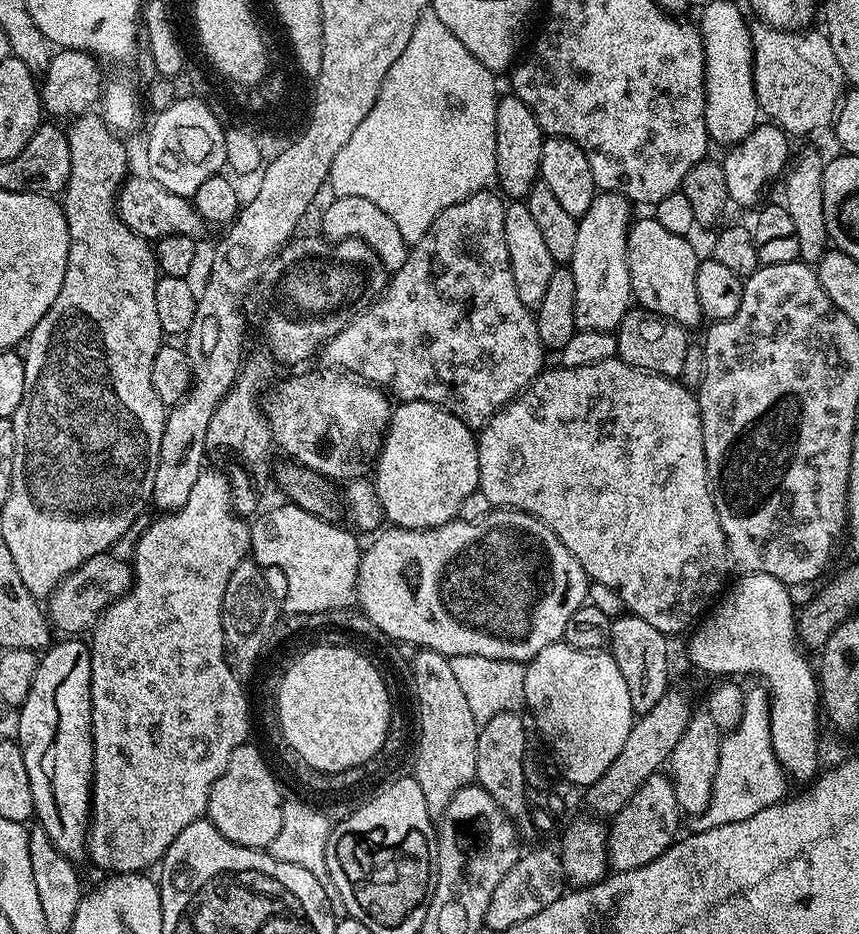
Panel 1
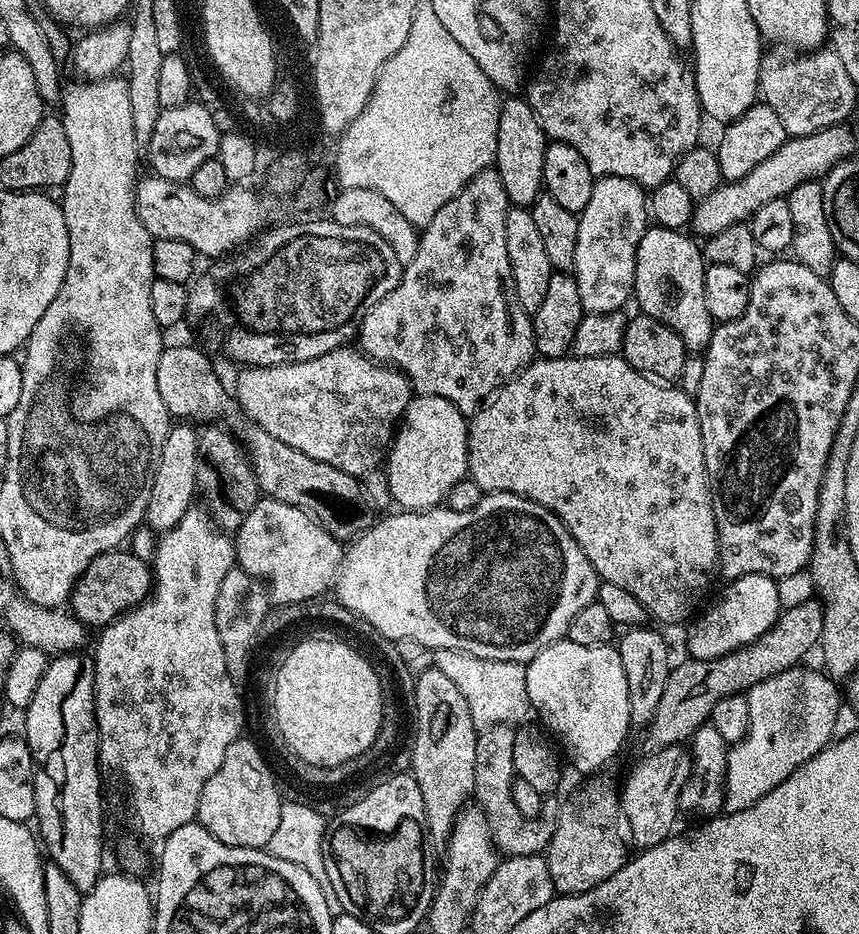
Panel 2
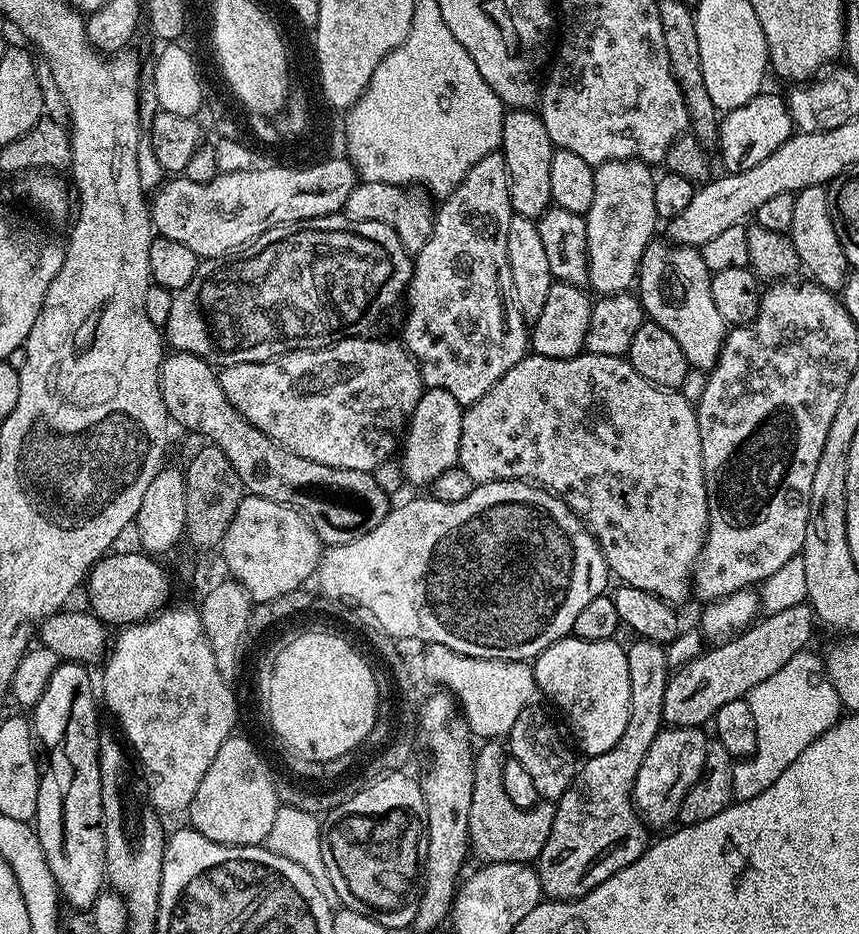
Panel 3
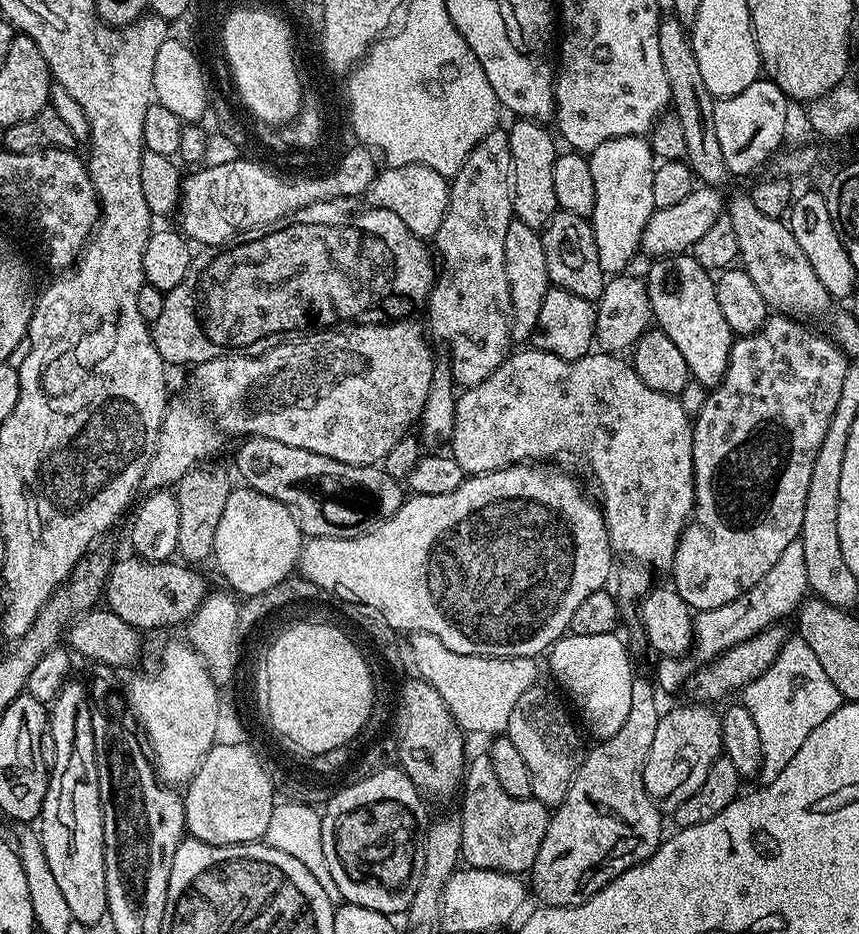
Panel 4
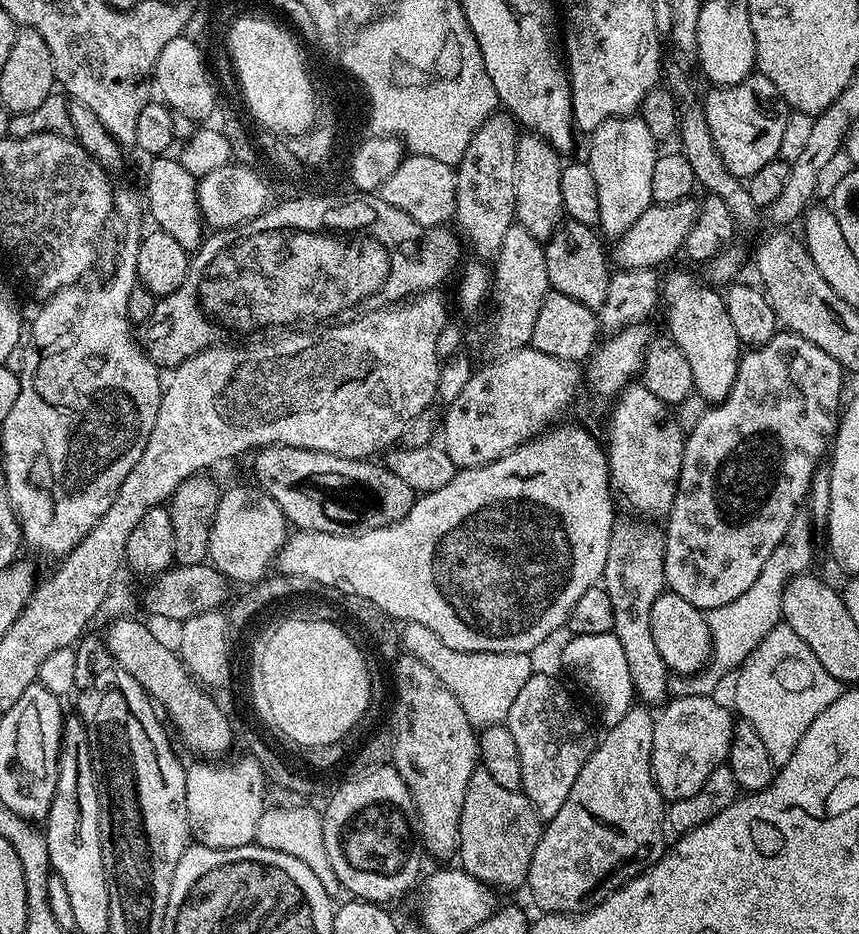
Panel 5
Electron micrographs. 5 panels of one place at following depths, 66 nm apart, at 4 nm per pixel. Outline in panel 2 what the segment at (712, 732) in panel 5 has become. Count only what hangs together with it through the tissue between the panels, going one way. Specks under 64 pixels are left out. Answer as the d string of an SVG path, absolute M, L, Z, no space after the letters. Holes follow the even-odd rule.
M668 746L656 753L645 755L644 760L626 780L621 789L621 813L626 832L637 849L658 846L667 836L673 835L676 818L680 816L681 788L692 772L691 753L683 746Z

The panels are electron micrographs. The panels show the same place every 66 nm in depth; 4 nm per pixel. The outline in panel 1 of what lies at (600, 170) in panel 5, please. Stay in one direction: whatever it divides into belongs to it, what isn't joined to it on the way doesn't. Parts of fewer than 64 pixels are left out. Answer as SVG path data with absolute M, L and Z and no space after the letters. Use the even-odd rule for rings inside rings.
M600 192L590 210L579 217L571 270L574 274L574 318L577 329L612 332L633 307L628 269L628 229L634 219L633 205L617 192Z

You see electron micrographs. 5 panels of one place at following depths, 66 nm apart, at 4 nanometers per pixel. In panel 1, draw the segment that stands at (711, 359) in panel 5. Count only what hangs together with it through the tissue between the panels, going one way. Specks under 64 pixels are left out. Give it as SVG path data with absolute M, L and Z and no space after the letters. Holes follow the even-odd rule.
M655 218L633 219L628 229L628 269L635 303L654 314L664 316L685 330L702 324L704 315L698 304L698 266L701 257L688 236L670 234L658 226Z

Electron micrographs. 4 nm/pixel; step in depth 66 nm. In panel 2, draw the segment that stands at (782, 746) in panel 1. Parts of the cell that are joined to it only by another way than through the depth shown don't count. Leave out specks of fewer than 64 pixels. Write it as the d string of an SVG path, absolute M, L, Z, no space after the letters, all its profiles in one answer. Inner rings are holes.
M746 574L736 580L728 580L725 585L724 593L687 625L687 628L689 627L687 655L691 658L718 659L736 652L739 648L745 648L748 644L761 640L776 625L776 620L780 617L782 609L778 598L777 581L773 577Z

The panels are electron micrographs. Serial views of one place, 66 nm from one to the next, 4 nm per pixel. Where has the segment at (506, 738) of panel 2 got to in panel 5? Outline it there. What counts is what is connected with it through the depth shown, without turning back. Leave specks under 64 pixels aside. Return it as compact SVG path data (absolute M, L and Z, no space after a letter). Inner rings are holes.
M478 766L470 774L470 786L466 786L466 802L462 806L462 818L460 819L460 835L458 849L458 864L464 871L469 872L474 878L478 878L483 884L491 886L493 889L501 890L500 888L516 888L525 883L530 870L530 858L534 858L534 850L540 841L540 833L542 831L542 821L540 816L534 810L534 806L530 802L530 798L524 796L523 791L515 792L514 790L506 790L496 781L490 774L490 770L486 770L483 766Z

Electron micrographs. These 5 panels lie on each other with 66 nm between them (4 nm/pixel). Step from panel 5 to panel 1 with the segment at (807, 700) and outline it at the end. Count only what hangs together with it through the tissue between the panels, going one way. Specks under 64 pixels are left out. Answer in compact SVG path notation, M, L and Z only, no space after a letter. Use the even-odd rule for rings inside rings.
M749 687L744 693L742 722L723 737L728 743L728 824L742 822L742 818L754 818L758 810L766 810L766 806L785 799L789 791L789 777L772 749L770 697L763 687L756 687Z

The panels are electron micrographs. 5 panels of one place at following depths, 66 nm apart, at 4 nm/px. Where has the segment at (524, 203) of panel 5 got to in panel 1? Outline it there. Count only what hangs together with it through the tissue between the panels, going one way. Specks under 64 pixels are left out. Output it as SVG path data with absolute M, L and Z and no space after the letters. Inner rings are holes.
M501 95L496 101L496 178L499 191L509 201L523 201L540 179L542 146L546 137L532 111L516 96Z

